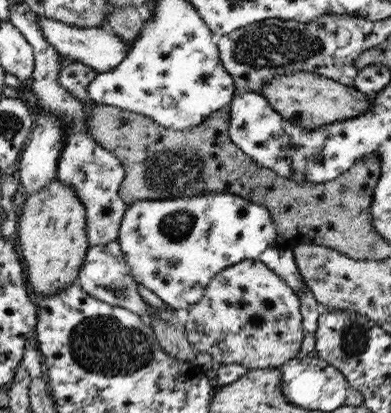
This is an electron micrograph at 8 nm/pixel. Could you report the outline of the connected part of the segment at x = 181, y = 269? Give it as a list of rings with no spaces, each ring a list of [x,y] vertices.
[[[209,192],[200,196],[168,200],[136,201],[128,205],[125,215],[122,216],[120,235],[116,240],[120,242],[125,260],[138,284],[148,288],[175,311],[189,310],[198,304],[212,278],[223,269],[246,259],[261,261],[274,270],[296,295],[308,289],[297,268],[297,262],[294,261],[294,242],[288,242],[285,236],[279,235],[270,212],[265,207],[250,203],[239,196]]]

